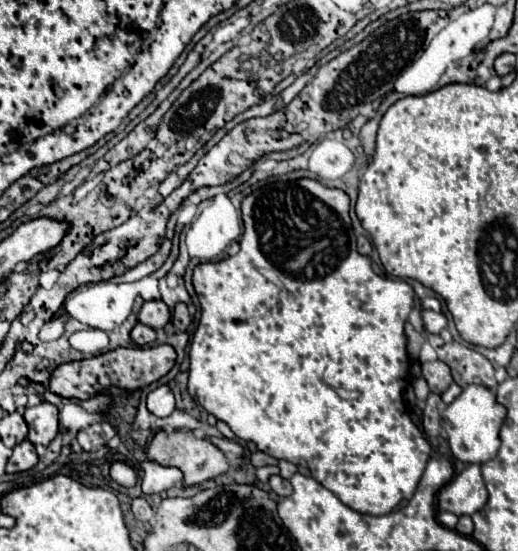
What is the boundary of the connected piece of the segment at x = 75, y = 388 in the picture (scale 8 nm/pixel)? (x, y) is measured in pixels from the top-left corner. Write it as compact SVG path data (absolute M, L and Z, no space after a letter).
M156 345L148 349L118 347L98 357L72 361L56 367L56 371L50 377L50 391L60 397L76 397L76 399L90 399L100 389L108 389L108 387L126 387L132 391L158 381L162 375L166 375L172 369L174 361L176 361L176 351L170 345Z

